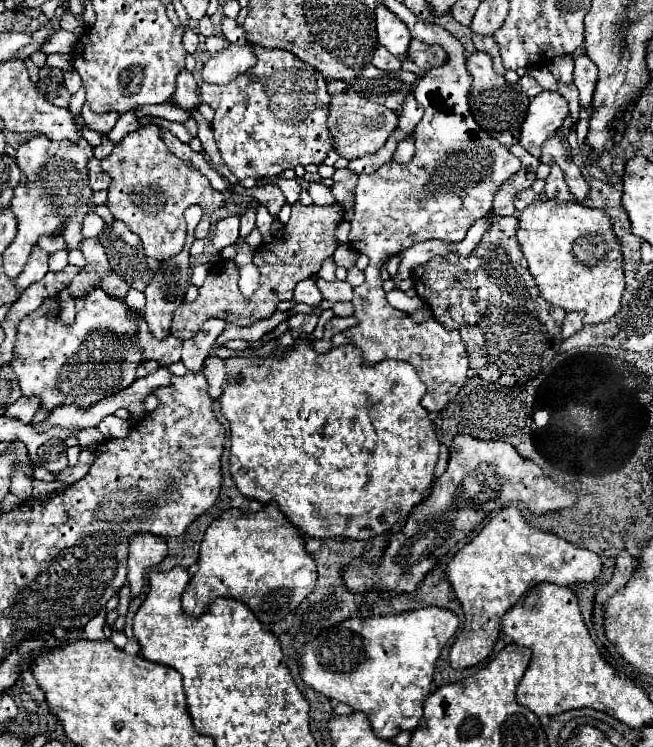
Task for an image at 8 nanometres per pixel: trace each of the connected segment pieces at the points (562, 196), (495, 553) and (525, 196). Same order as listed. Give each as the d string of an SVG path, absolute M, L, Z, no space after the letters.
M552 165L552 173L550 173L548 179L546 179L546 189L544 189L544 193L546 193L546 199L574 201L574 199L570 197L570 191L568 191L568 185L566 185L566 181L564 181L564 175L562 175L562 171L560 171L556 165Z
M518 507L498 511L482 527L482 531L452 557L446 567L448 583L452 585L466 617L464 631L450 647L450 665L454 669L466 669L482 663L500 635L500 619L534 585L542 581L564 587L590 583L600 575L600 571L602 561L596 553L580 549L554 533L532 527L526 523Z
M524 189L524 191L520 191L516 195L516 203L514 205L516 205L518 211L522 211L526 205L530 205L530 203L534 203L538 199L544 199L544 193L534 193L532 189Z

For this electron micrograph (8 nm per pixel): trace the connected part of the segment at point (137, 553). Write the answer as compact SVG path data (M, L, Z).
M150 533L132 535L128 547L128 583L132 597L138 597L144 587L146 567L158 565L166 557L166 539Z

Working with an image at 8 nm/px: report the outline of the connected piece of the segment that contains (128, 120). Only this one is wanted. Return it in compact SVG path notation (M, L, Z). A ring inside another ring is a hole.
M132 111L122 113L120 119L118 119L118 123L114 125L114 129L108 133L108 141L116 145L118 141L122 141L122 137L124 137L126 133L132 133L134 129L138 129L138 119L132 117Z

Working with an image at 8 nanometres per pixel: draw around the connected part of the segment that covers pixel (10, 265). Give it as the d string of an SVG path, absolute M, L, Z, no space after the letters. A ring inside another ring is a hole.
M34 135L24 145L20 145L18 167L24 175L24 183L16 187L10 203L10 209L18 219L18 235L4 251L4 271L8 277L18 277L38 237L52 235L62 223L66 227L64 241L68 249L76 249L82 243L82 221L92 211L92 189L88 187L86 177L88 159L92 159L92 147L84 137L80 137L78 141L50 141L46 135Z

